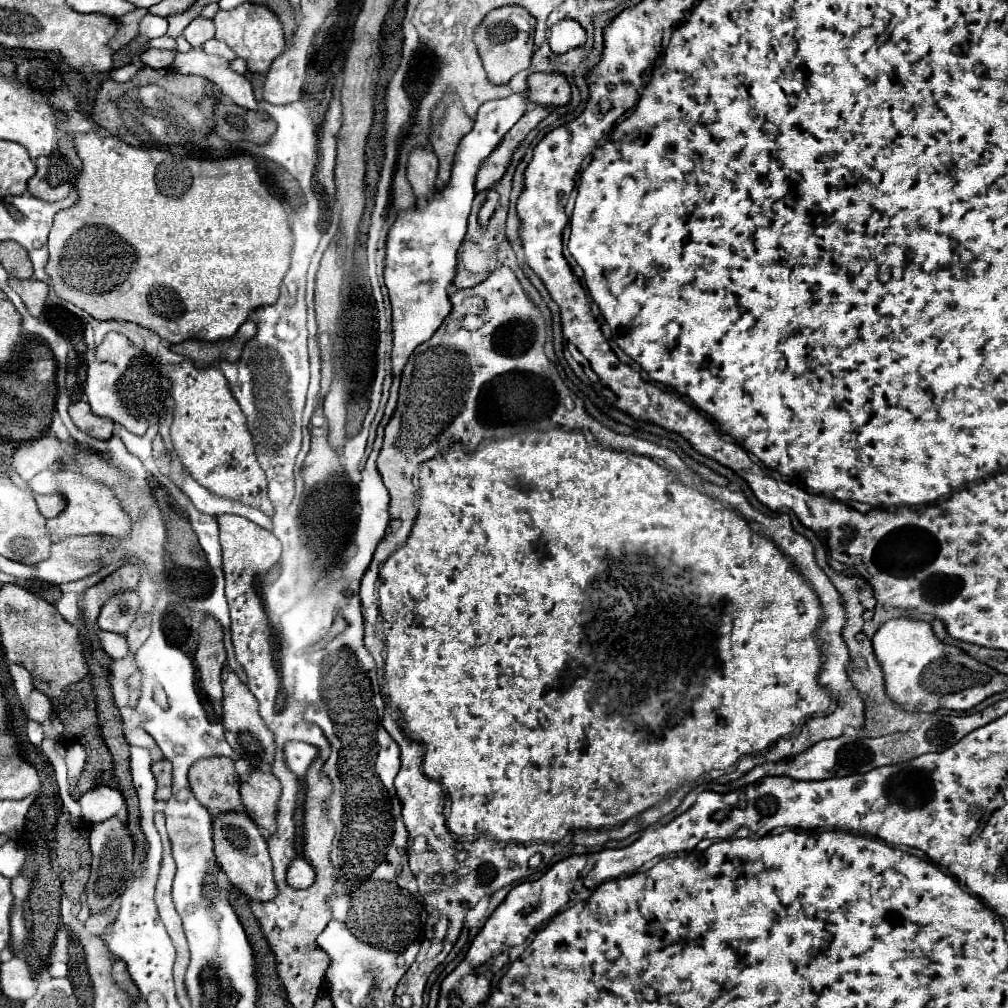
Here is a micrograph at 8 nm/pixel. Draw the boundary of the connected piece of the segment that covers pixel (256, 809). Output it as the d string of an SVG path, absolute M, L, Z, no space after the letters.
M251 771L245 781L241 781L241 799L247 807L247 815L265 831L265 835L275 833L275 811L281 793L279 781L265 771Z

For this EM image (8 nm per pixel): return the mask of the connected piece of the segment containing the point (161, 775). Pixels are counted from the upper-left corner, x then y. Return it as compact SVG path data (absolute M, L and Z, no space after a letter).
M167 759L153 763L153 775L157 779L155 799L169 799L171 797L171 763Z

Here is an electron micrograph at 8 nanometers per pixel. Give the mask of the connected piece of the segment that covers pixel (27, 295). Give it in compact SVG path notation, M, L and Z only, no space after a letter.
M9 277L9 287L23 299L27 311L33 317L39 317L43 307L45 307L45 299L47 299L47 283L35 281L35 279L15 279Z

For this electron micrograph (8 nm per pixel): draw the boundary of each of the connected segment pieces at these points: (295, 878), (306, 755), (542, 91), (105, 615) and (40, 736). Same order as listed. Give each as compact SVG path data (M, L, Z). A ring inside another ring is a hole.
M297 857L289 865L287 879L289 879L289 887L293 887L293 889L305 889L305 887L309 887L313 883L315 871L313 871L313 867L305 859Z
M289 741L283 751L285 751L285 765L297 777L305 775L307 767L311 765L311 761L317 755L317 749L313 745L307 745L307 743L301 743L301 741Z
M531 73L527 85L527 99L535 105L555 107L567 105L567 101L571 99L571 87L567 79L557 73Z
M133 591L113 595L101 609L97 617L97 627L103 631L113 631L125 635L135 619L139 607L139 597Z
M27 719L27 725L25 725L25 731L27 731L27 739L31 743L41 743L45 739L45 733L43 733L43 725L33 721L33 719Z

